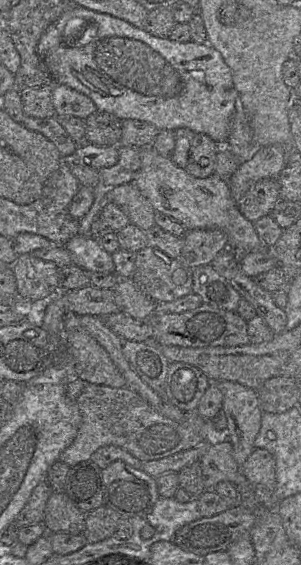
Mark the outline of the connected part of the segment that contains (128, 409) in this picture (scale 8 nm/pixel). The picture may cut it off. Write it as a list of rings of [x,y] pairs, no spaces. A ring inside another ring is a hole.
[[[87,383],[76,399],[76,404],[81,414],[81,423],[74,441],[59,457],[69,467],[90,460],[97,449],[107,445],[123,448],[142,462],[193,449],[204,442],[200,430],[206,421],[211,421],[201,417],[196,410],[184,411],[183,422],[168,419],[127,387],[112,388]]]

